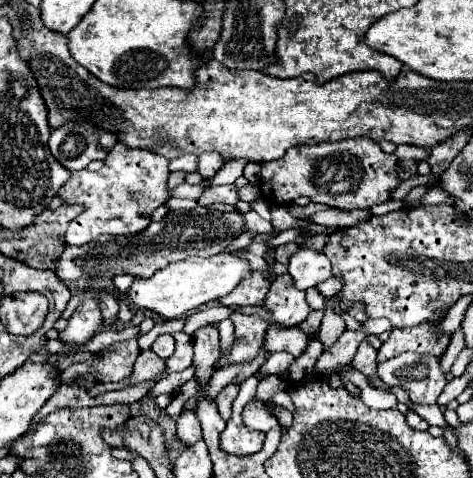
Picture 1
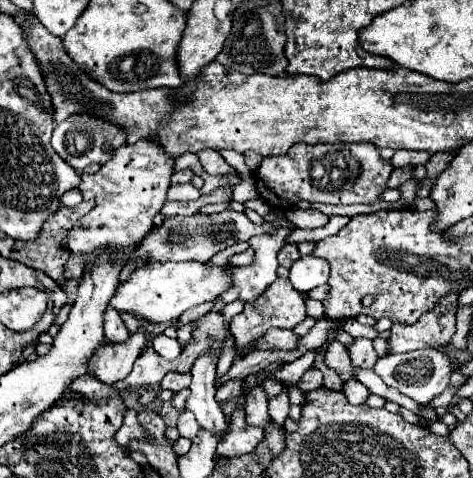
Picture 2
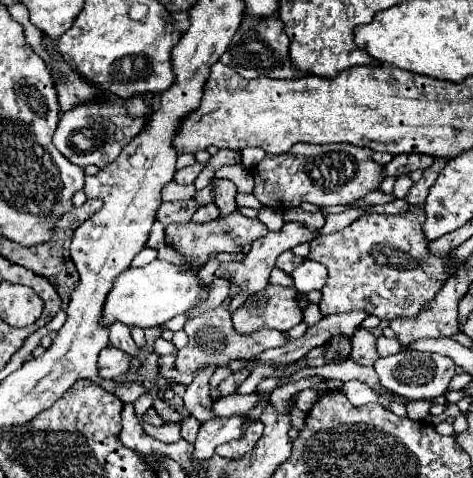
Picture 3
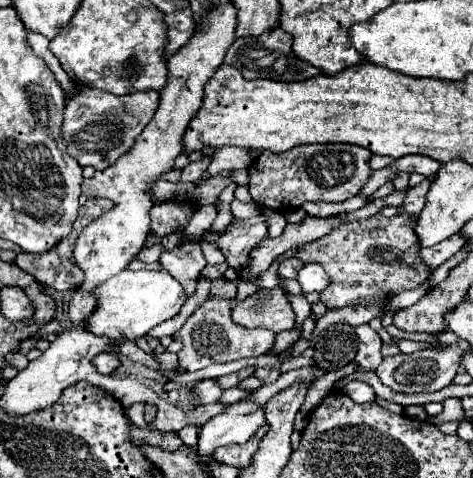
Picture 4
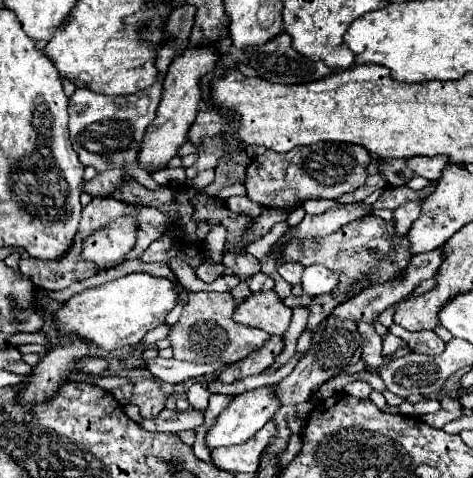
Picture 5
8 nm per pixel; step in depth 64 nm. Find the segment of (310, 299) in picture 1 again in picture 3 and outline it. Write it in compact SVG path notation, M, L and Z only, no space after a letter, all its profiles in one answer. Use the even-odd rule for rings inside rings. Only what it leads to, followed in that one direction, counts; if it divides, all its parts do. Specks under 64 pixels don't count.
M309 303L303 312L303 320L310 326L317 324L322 318L318 304Z

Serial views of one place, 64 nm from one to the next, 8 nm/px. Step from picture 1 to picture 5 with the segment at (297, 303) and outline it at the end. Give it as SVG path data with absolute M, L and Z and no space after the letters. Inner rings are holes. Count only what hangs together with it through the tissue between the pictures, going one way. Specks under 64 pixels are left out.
M274 290L250 294L234 312L234 322L260 328L268 334L284 334L290 326L290 320L292 310L278 298Z

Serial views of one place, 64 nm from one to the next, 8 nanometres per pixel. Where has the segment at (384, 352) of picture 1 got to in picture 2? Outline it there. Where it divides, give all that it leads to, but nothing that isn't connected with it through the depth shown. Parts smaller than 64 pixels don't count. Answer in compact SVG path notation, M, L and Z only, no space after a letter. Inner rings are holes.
M448 296L448 300L440 300L440 304L422 316L416 324L392 324L392 334L388 338L388 352L398 354L408 350L424 350L448 344L456 330L456 296Z

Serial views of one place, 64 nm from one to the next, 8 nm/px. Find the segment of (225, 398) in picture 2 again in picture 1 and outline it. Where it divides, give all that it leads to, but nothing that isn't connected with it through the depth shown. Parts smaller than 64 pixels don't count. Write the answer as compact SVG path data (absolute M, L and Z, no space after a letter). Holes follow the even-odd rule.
M230 384L228 388L224 388L224 390L216 396L216 406L218 406L218 412L220 412L220 416L222 416L224 420L230 420L230 414L232 414L232 402L234 402L238 390L240 390L240 386Z

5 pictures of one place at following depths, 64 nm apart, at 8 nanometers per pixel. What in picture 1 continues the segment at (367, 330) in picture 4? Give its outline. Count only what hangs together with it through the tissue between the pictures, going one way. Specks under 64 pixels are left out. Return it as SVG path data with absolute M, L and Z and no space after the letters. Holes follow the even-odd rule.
M364 340L360 346L358 346L358 350L356 350L356 356L354 356L354 360L352 360L352 366L358 370L358 372L362 372L364 376L368 376L368 378L372 378L372 376L378 376L378 372L376 372L376 350Z

